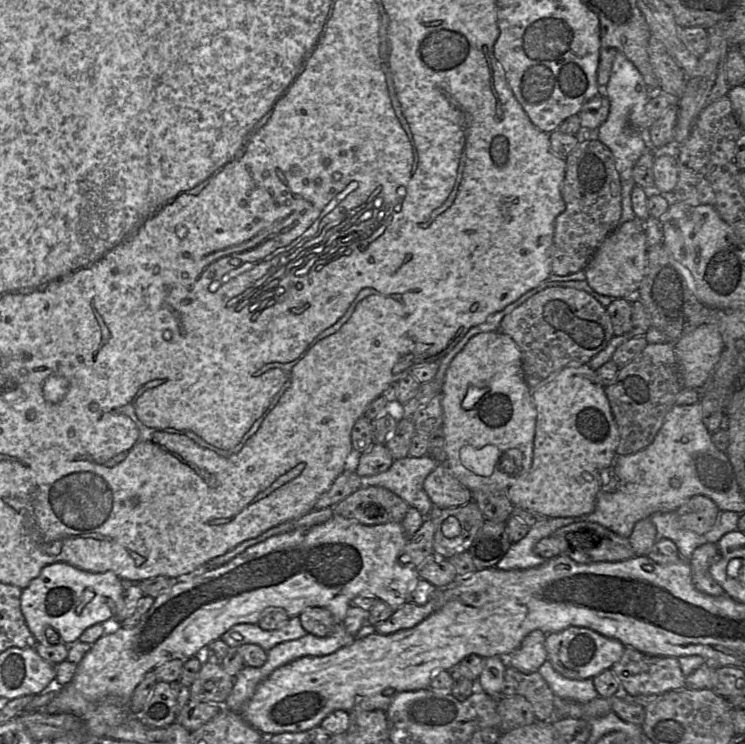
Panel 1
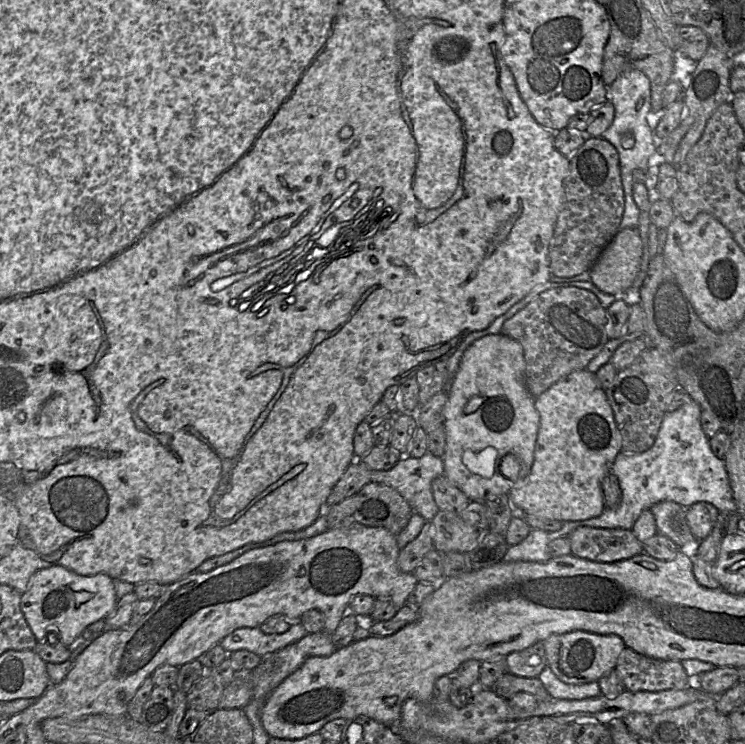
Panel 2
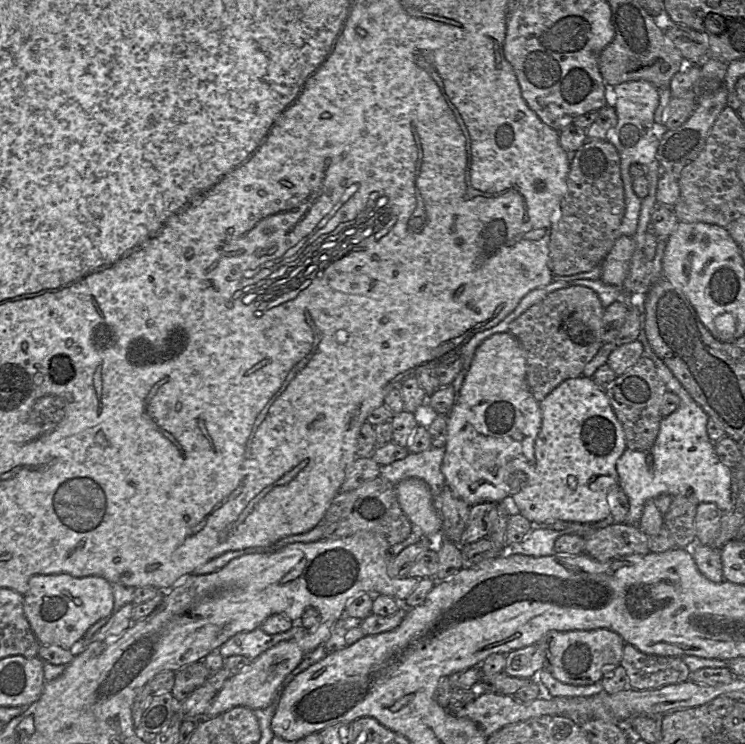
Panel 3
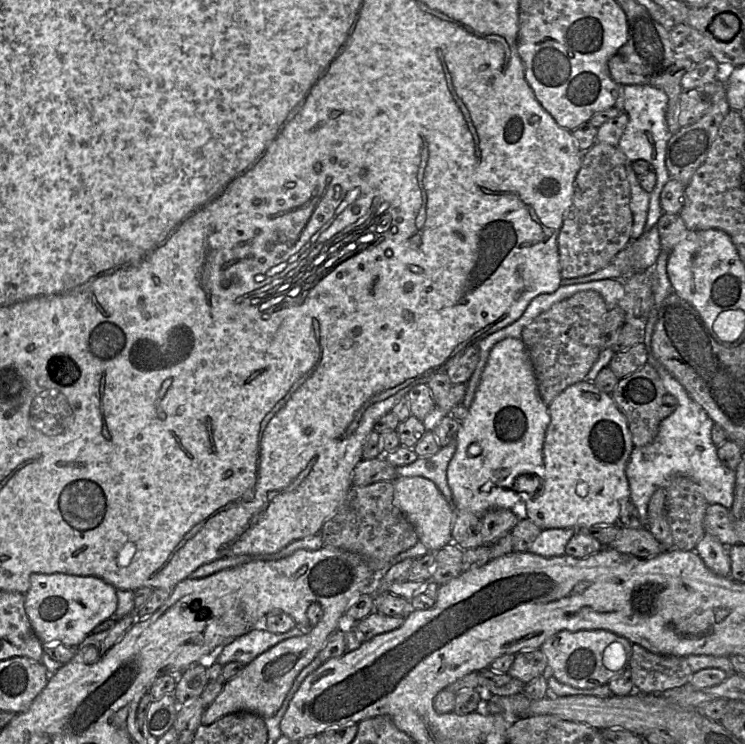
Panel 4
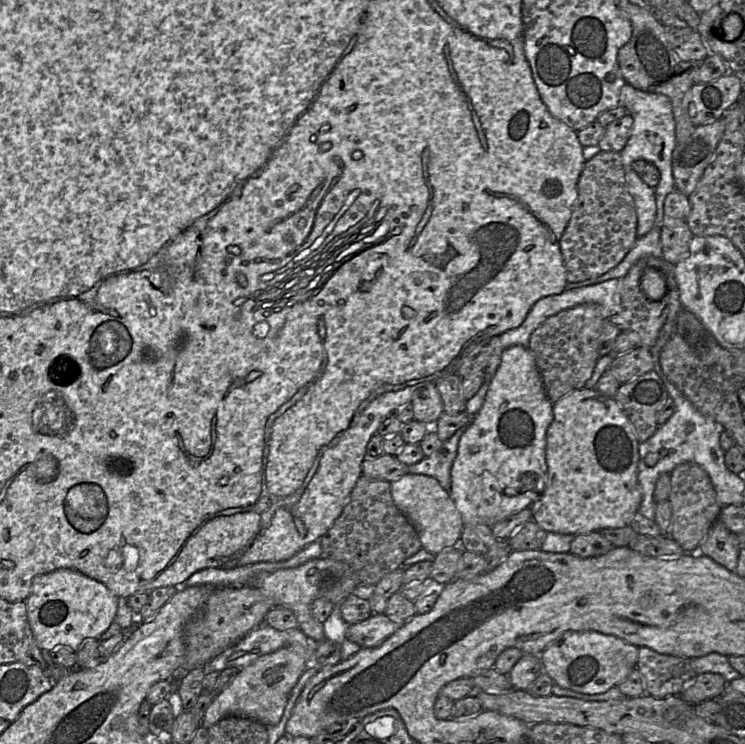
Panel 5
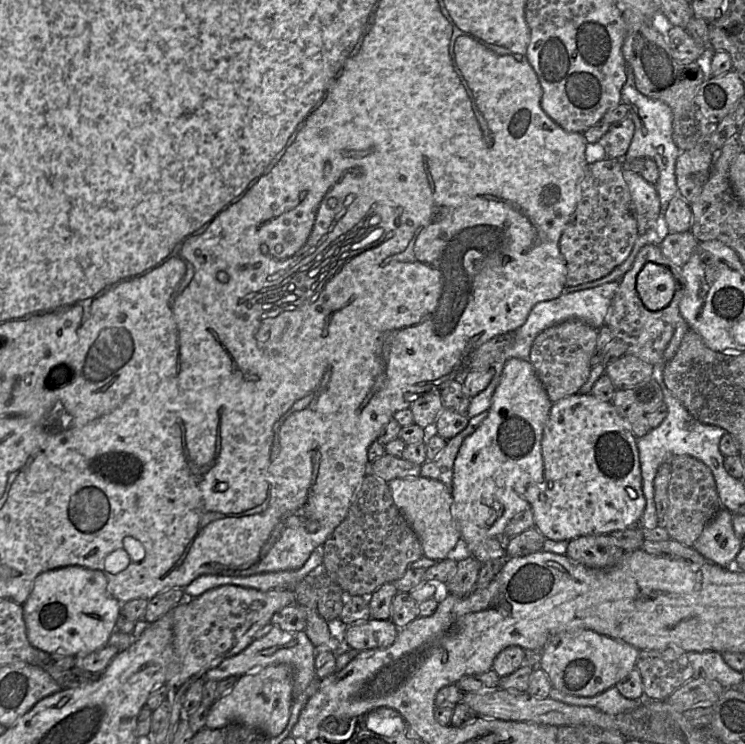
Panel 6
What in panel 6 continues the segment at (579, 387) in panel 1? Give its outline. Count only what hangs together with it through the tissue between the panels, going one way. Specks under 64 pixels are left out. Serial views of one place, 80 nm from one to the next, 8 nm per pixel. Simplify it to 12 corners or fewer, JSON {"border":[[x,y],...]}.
{"border":[[611,402],[552,404],[535,526],[571,541],[638,526],[630,422]]}

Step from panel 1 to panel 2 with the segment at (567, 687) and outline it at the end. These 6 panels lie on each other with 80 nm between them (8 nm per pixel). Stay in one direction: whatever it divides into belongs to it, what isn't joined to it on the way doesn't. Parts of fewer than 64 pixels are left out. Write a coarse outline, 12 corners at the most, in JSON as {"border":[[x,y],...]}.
{"border":[[548,665],[538,678],[553,700],[580,700],[601,694],[597,681],[568,684]]}

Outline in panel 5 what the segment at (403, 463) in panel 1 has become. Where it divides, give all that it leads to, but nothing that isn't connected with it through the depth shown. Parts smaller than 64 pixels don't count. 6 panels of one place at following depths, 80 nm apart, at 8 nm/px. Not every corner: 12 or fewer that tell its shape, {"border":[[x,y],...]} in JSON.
{"border":[[467,427],[437,452],[408,466],[408,474],[436,479],[451,496],[451,467]]}

